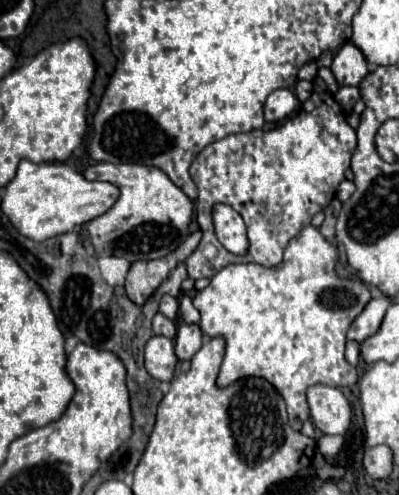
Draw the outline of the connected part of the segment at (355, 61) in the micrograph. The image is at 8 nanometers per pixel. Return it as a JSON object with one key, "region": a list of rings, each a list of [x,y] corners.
{"region":[[[352,42],[344,44],[336,52],[330,70],[340,86],[358,86],[362,82],[362,78],[366,78],[370,72],[366,58]]]}

